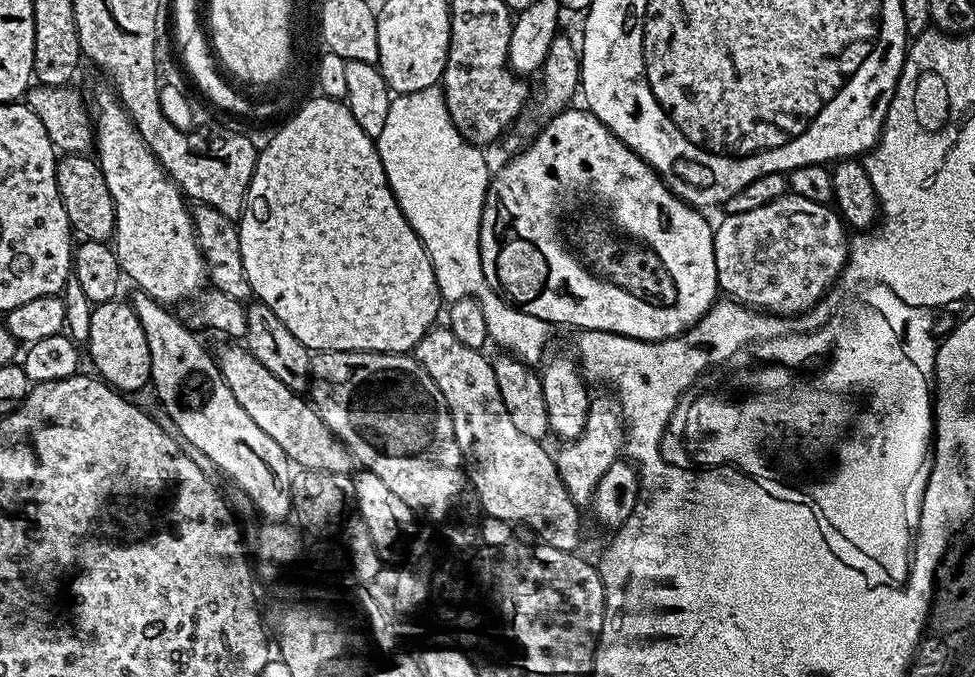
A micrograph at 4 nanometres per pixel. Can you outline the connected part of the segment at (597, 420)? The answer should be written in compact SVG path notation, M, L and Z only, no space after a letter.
M593 399L588 409L586 426L578 438L567 441L559 453L555 453L556 469L570 494L570 498L578 506L589 503L594 494L594 486L598 486L598 478L606 474L610 462L614 462L624 447L624 422L611 403L603 404L602 401Z

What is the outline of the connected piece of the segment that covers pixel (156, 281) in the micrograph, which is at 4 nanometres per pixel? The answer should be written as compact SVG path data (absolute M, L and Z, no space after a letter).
M111 87L98 89L92 100L90 96L90 112L94 117L94 156L116 203L114 247L121 273L127 279L129 276L139 291L165 306L176 306L172 304L183 296L195 297L206 284L206 265L184 193L142 142Z

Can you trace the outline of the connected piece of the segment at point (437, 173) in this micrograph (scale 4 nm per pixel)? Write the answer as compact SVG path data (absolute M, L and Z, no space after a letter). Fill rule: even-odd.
M443 87L393 95L390 114L386 114L386 126L382 129L382 134L374 138L374 143L398 206L424 243L424 249L434 266L434 278L438 282L441 301L451 302L467 296L475 298L482 306L482 315L486 318L489 341L526 364L539 365L545 355L544 347L548 344L550 325L542 318L534 318L534 314L526 314L513 308L496 289L484 281L480 257L480 219L488 193L490 168L488 172L488 160L480 153L483 151L477 145L468 143L454 126L444 101Z

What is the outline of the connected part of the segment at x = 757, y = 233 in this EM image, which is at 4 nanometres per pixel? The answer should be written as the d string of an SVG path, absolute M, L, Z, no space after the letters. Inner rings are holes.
M785 194L780 199L762 206L758 210L746 210L746 214L725 215L724 221L714 228L712 241L714 242L714 262L716 263L716 282L719 291L725 297L737 300L740 304L745 304L748 308L755 308L761 312L775 314L778 316L799 316L810 311L815 304L820 303L820 299L828 293L828 289L835 284L840 277L840 271L844 269L844 263L848 260L848 246L850 243L849 233L846 225L839 215L829 205L806 202L806 198Z

